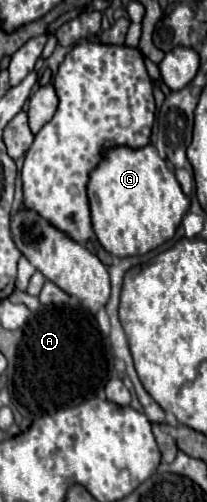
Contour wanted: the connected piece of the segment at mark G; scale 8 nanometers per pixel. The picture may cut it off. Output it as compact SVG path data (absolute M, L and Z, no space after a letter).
M153 145L143 149L117 147L105 151L105 159L89 177L87 193L95 235L103 249L119 259L145 255L171 241L189 209L187 195L181 191L173 171L157 155Z

